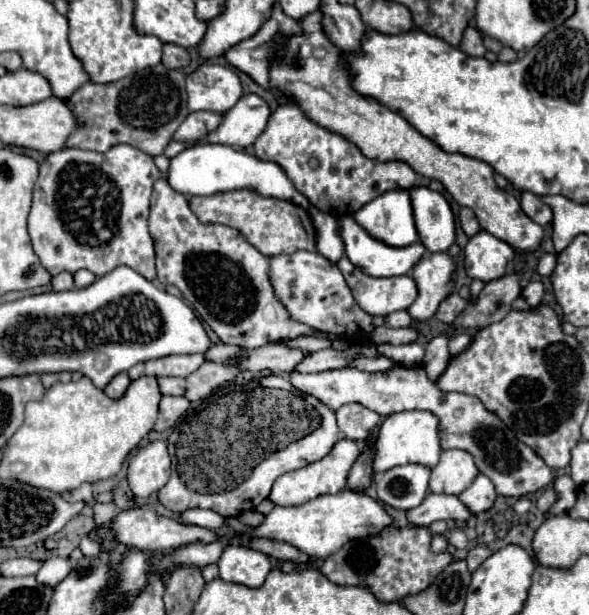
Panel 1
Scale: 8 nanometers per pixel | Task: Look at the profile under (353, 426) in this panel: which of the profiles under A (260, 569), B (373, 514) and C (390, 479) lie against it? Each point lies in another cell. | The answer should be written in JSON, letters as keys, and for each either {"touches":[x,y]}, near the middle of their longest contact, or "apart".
{"A":"apart","B":"apart","C":"apart"}

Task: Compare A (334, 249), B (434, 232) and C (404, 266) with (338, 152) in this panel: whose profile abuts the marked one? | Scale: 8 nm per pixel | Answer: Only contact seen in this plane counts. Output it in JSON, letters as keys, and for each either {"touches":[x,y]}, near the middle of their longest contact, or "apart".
{"A":{"touches":[324,211]},"B":{"touches":[418,186]},"C":{"touches":[345,216]}}

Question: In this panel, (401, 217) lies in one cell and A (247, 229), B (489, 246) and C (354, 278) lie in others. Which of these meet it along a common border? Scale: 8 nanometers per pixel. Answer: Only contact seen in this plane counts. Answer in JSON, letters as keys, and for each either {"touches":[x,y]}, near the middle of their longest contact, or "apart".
{"A":"apart","B":"apart","C":"apart"}

